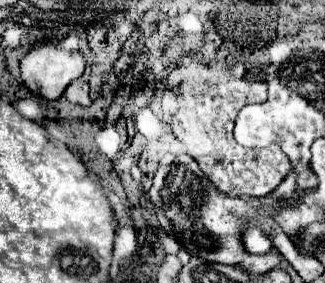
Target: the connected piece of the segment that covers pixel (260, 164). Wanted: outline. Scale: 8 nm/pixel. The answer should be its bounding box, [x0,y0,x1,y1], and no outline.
[168,61,290,197]

